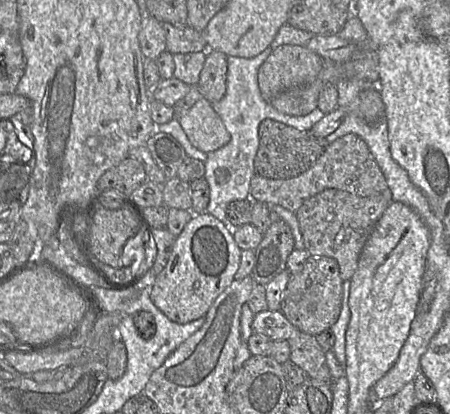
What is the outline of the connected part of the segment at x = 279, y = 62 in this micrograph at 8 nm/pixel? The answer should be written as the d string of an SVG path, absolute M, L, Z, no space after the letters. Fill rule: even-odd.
M278 46L258 70L262 97L270 103L285 90L313 82L323 65L323 58L306 46Z

